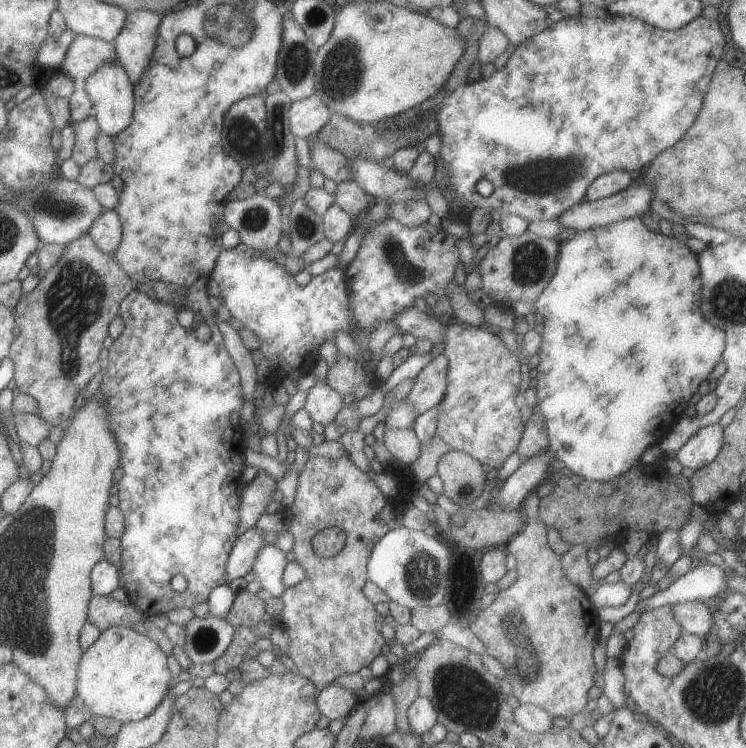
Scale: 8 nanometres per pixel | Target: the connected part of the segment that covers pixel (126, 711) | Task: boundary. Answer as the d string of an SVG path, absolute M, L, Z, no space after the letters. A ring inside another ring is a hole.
M111 626L102 631L98 640L88 650L83 651L78 669L77 695L94 715L116 719L121 723L142 720L156 710L170 691L172 674L166 659L166 654L160 649L155 638L149 638L134 628Z

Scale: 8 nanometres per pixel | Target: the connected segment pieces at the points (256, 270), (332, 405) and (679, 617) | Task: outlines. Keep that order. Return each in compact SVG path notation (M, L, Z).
M241 242L220 253L211 278L218 283L222 293L221 302L231 312L231 316L240 320L244 327L254 331L259 338L258 350L269 360L271 372L280 366L280 373L285 378L295 368L302 373L311 370L320 357L319 349L322 343L326 338L333 337L334 332L346 331L350 335L353 333L353 312L345 287L345 274L337 267L312 277L306 286L301 286L280 263Z
M320 380L307 391L304 408L312 417L313 422L324 426L334 422L335 414L344 406L343 395Z
M686 601L670 606L674 619L678 621L684 633L692 633L704 638L713 623L708 604L702 601Z

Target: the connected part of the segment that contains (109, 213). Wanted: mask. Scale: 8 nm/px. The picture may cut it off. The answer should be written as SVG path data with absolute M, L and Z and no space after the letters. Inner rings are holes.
M102 209L87 233L102 252L113 254L123 235L119 214L115 209Z

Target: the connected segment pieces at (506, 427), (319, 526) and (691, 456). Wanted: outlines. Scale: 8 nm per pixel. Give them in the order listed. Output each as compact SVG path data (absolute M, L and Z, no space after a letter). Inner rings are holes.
M418 307L405 308L393 322L402 334L411 334L433 342L445 343L449 360L448 386L437 422L437 434L452 451L466 454L500 469L506 459L517 450L525 432L516 397L520 392L520 361L504 341L482 327L450 320L447 325L432 311L422 312Z
M349 455L341 456L337 459L329 459L324 457L310 457L303 468L303 471L299 474L299 485L297 486L297 493L295 496L295 501L289 509L284 509L284 512L287 514L286 520L289 524L289 532L294 536L294 547L293 550L295 554L295 560L306 570L305 579L299 584L288 587L280 599L284 602L284 609L278 617L280 624L286 624L284 630L288 633L288 636L291 640L291 648L282 653L283 658L297 671L298 674L306 677L308 680L311 680L316 688L322 690L328 685L332 684L333 680L336 677L342 676L346 673L358 673L361 668L364 666L370 666L370 663L383 652L383 646L387 643L382 637L382 626L384 626L384 618L379 612L376 611L374 603L370 602L366 595L363 593L363 586L365 582L368 582L367 575L367 562L369 556L371 555L373 546L391 529L389 526L386 526L380 519L379 514L384 505L387 503L388 499L385 497L382 490L368 477L368 473L362 471L355 463L352 462ZM335 525L344 526L346 529L347 542L345 547L336 555L330 558L321 557L314 552L312 539L316 536L316 533L319 533L321 530L329 529Z
M712 423L694 433L677 452L677 459L684 468L704 470L720 452L725 443L723 427Z

